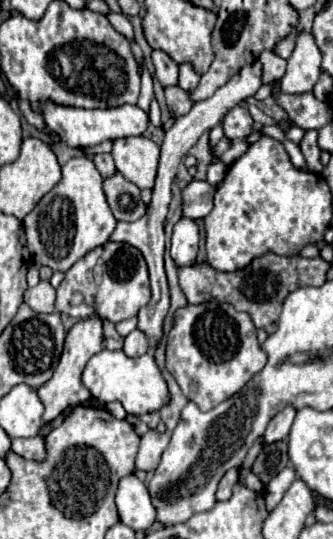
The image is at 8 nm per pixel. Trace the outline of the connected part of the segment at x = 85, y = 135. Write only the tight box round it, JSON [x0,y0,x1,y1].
[42,102,150,148]

